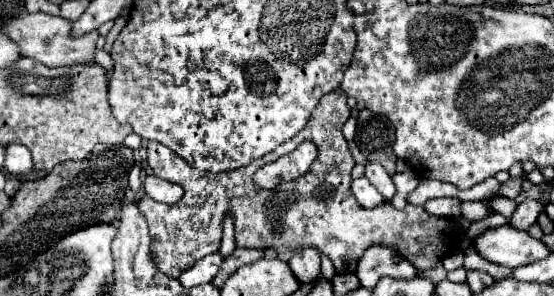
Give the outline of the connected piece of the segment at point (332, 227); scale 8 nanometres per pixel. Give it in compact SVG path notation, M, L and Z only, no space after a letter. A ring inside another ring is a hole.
M337 88L333 94L325 94L325 98L321 98L321 102L313 108L309 122L289 142L283 142L283 146L277 146L277 150L265 154L249 166L221 174L197 170L183 158L177 158L177 154L173 154L173 150L167 146L149 142L147 162L155 176L167 182L175 182L185 190L181 202L171 206L155 204L155 200L149 196L139 198L137 202L149 222L151 258L157 262L157 268L169 278L177 278L203 256L217 252L221 246L223 218L227 214L233 218L235 244L239 248L273 248L275 252L287 252L311 246L327 254L333 260L335 270L345 274L355 272L357 260L369 246L381 244L405 256L421 272L433 268L447 256L449 244L453 242L449 238L449 229L453 233L453 222L450 222L450 218L429 216L421 206L411 204L407 204L405 210L397 210L389 202L373 210L359 206L359 202L349 192L355 160L347 148L347 140L341 134L347 118L347 96L341 88ZM303 142L313 142L317 146L317 158L313 166L301 178L277 184L271 190L257 190L253 184L257 164L273 162L279 158L279 154L287 154Z

